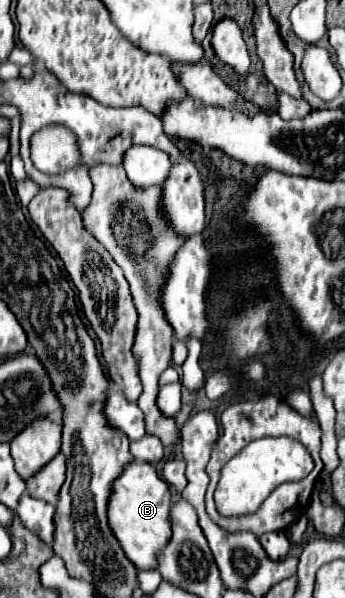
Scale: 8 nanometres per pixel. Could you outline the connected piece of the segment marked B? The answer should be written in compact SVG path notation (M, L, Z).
M133 462L133 466L117 478L109 500L109 526L113 526L113 534L117 534L117 540L137 570L157 568L157 554L171 540L171 492L157 476L153 464Z

